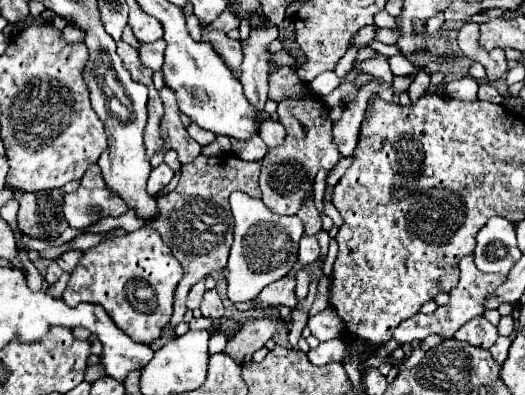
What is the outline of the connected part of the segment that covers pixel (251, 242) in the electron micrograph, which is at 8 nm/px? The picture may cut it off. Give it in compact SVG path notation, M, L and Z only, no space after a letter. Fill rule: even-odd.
M233 192L229 202L233 214L235 240L229 252L227 284L229 284L229 300L237 304L237 302L255 300L265 286L281 280L291 272L293 264L297 262L297 242L303 234L303 222L297 216L275 214L261 200L251 198L243 192ZM267 226L273 226L279 234L271 236L271 228Z

